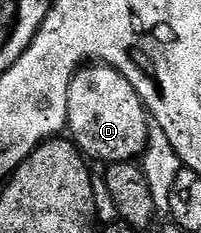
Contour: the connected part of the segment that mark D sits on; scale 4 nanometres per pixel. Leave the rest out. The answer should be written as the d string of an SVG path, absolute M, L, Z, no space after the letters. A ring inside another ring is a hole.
M90 63L70 78L66 129L69 140L91 162L134 163L141 158L148 143L151 122L140 95L110 65Z

